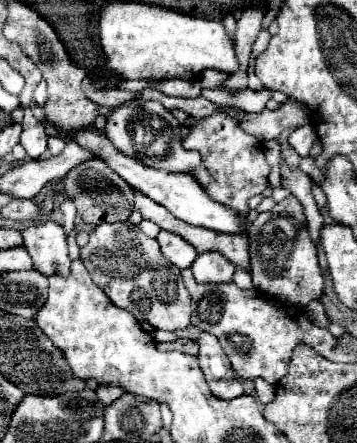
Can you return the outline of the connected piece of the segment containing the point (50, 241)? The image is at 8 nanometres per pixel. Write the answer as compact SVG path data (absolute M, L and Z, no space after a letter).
M44 222L40 226L32 226L22 230L24 246L36 266L40 266L40 274L44 276L68 276L70 274L70 258L68 244L62 226L54 222Z

